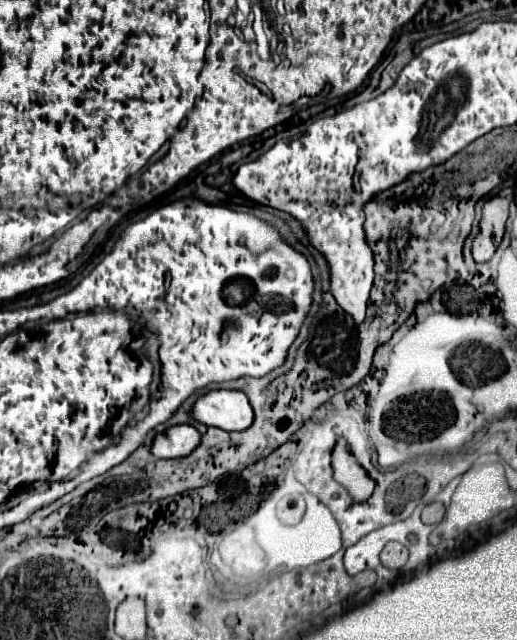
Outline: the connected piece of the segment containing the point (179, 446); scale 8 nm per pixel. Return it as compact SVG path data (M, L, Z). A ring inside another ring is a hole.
M173 425L165 433L157 433L151 445L151 455L157 459L183 457L199 445L199 433L193 425Z

